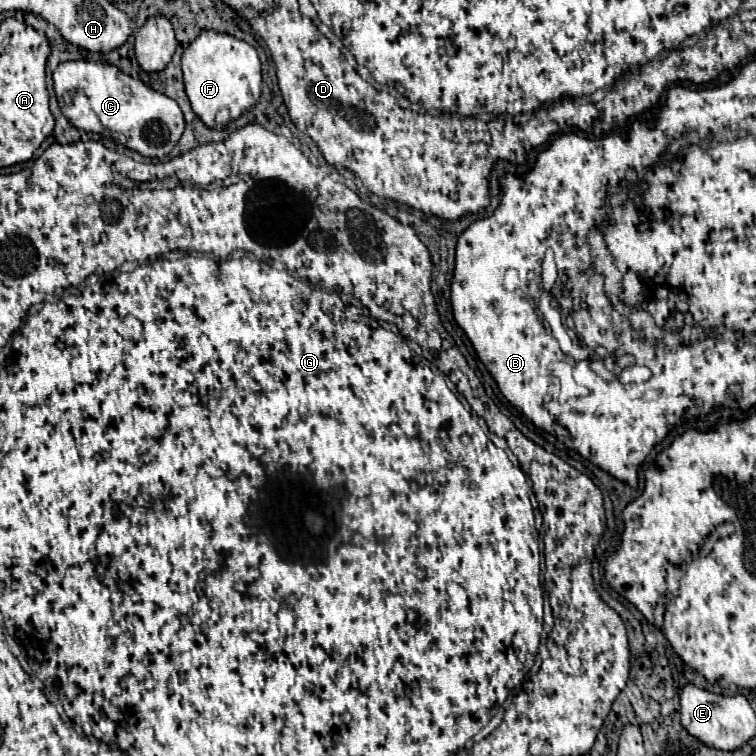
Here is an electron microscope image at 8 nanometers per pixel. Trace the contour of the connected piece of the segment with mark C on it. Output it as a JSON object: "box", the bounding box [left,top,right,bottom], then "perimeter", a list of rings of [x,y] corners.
{"box":[53,60,185,158],"perimeter":[[[87,60],[61,62],[53,70],[53,88],[61,112],[71,126],[111,138],[147,158],[165,158],[185,130],[183,112],[175,100],[151,90],[141,80],[125,76],[109,64]]]}

